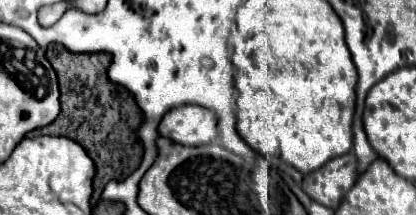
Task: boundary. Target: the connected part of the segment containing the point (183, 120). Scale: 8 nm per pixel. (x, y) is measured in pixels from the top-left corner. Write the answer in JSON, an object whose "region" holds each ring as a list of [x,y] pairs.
{"region":[[[181,105],[163,117],[159,133],[183,145],[207,145],[217,139],[217,117],[207,107]]]}

